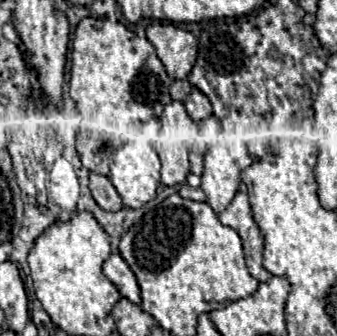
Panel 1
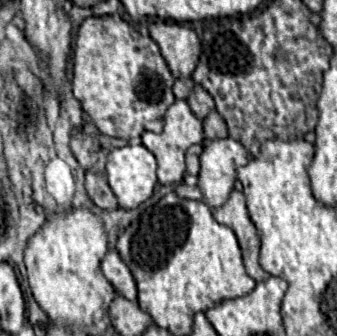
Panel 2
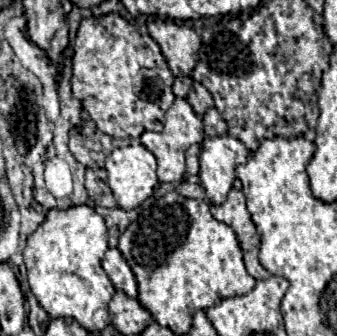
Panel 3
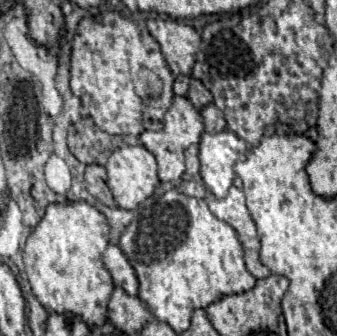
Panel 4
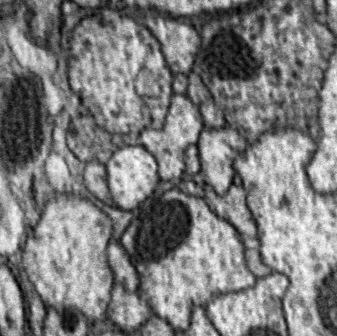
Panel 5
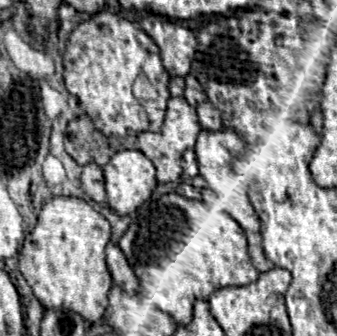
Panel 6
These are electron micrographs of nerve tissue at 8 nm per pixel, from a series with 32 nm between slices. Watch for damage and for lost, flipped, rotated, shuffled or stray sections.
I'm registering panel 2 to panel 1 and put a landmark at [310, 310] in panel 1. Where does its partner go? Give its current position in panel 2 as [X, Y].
[306, 310]

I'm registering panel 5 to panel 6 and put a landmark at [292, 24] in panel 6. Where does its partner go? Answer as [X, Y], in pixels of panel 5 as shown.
[294, 20]

